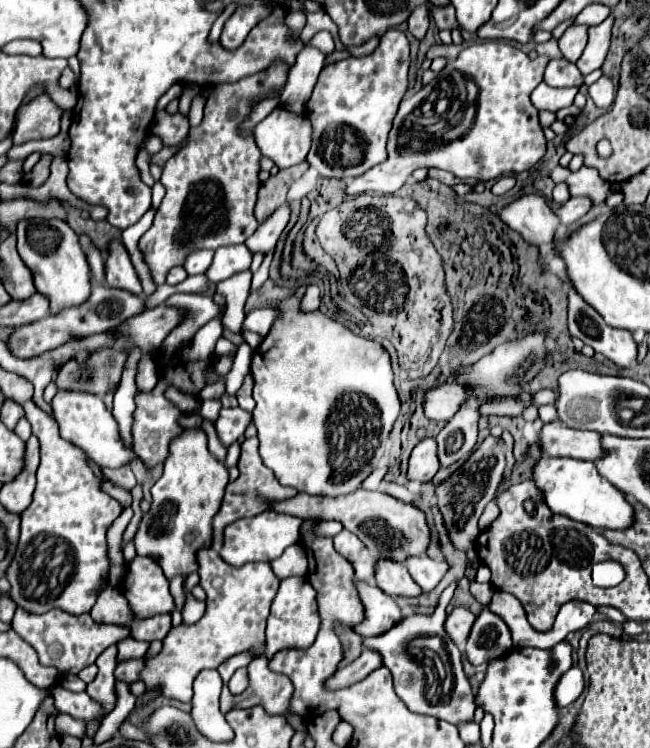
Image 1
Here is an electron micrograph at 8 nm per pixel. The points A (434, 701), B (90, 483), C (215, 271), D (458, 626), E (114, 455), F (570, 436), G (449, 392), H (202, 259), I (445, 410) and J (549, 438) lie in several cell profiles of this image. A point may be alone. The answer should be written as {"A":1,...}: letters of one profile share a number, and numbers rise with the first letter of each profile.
{"A":1,"B":2,"C":3,"D":4,"E":5,"F":6,"G":7,"H":8,"I":7,"J":6}

